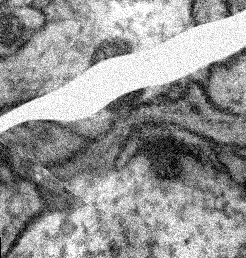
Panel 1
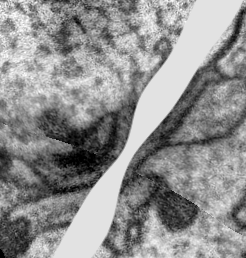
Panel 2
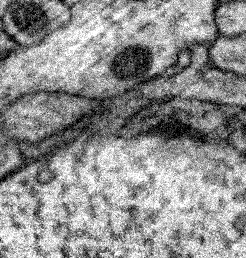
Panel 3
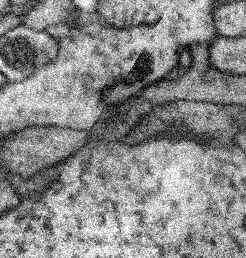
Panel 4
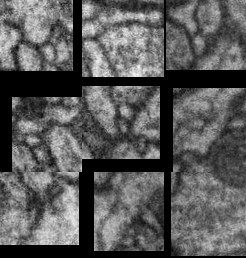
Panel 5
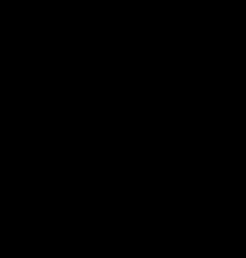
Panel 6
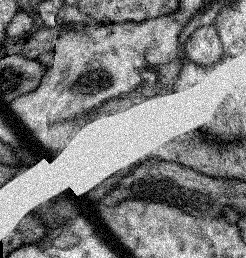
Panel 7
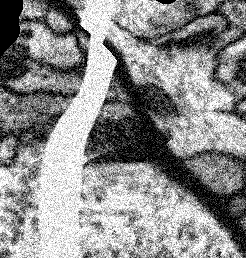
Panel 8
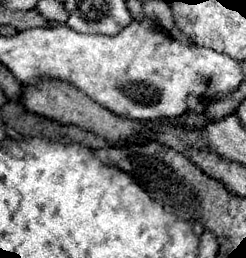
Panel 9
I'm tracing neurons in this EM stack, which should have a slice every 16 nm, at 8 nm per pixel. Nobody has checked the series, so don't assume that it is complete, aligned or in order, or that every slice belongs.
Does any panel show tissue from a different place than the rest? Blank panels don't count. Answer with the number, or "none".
5

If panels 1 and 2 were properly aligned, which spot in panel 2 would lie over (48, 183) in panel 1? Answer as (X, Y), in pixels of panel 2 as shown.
(214, 86)

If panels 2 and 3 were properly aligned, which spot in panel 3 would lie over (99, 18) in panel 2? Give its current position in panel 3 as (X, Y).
(90, 226)

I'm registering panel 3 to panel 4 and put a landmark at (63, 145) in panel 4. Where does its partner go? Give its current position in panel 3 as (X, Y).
(71, 111)

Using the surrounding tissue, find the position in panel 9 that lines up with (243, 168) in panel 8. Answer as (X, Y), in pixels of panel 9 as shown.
(34, 81)

